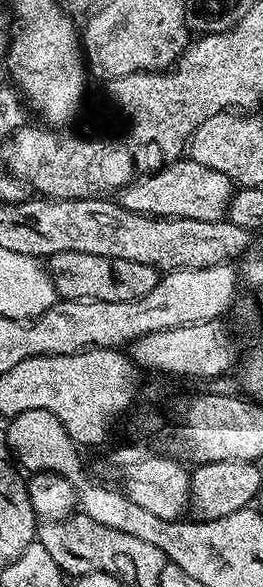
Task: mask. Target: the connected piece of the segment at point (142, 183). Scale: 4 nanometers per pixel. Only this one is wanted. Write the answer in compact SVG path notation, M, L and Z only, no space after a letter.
M178 160L155 174L138 176L120 191L119 201L123 208L136 214L220 222L226 217L234 193L235 183L223 176L223 172L215 172L215 168L203 168L203 164L192 160Z

